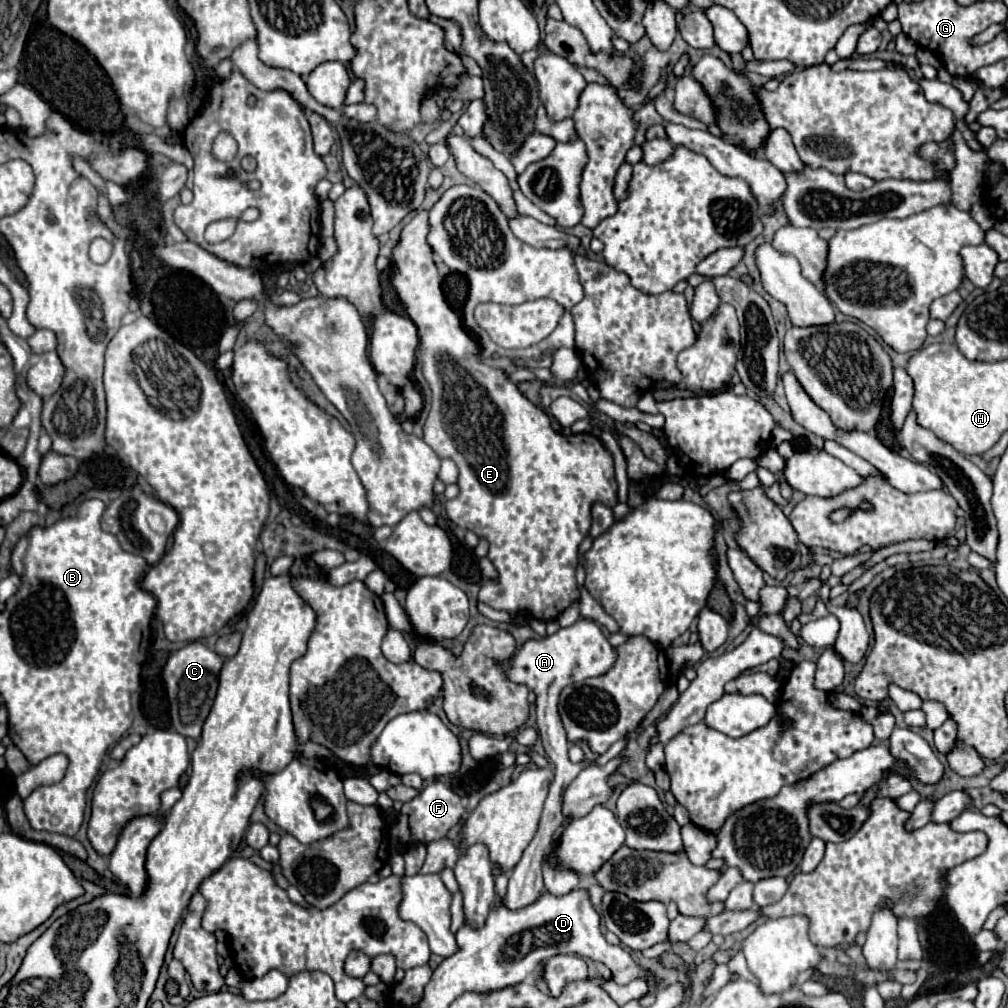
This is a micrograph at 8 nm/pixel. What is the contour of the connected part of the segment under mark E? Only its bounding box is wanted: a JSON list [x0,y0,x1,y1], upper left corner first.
[391,212,617,622]

